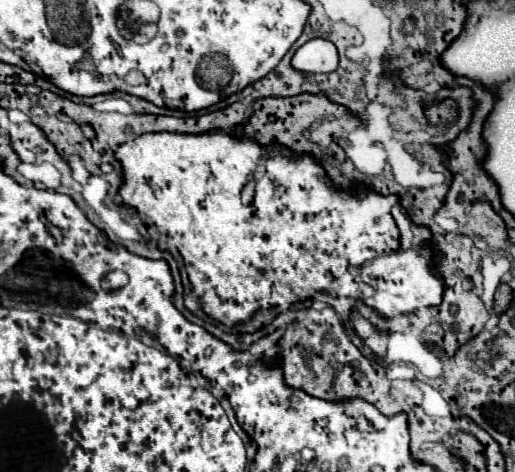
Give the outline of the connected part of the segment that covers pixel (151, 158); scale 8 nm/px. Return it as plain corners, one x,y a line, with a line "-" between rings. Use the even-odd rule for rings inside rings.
214,130
214,132
206,132
206,134
200,134
200,136
192,136
192,134
172,134
172,132
158,132
158,134
142,134
142,136
138,136
138,138
134,138
134,140
130,140
128,144
124,144
124,146
118,146
116,148
116,158
122,162
122,168
124,168
124,184
120,186
120,190
118,190
118,198
116,198
116,202
122,202
122,204
128,204
128,206
134,206
136,210
138,210
138,214
142,214
142,216
146,216
146,218
150,218
150,222
152,224
156,224
158,228
166,228
168,230
168,236
172,238
172,242
178,246
178,250
180,250
180,254
182,254
182,258
184,258
184,264
186,264
186,272
188,272
188,276
190,276
190,282
192,282
192,286
194,286
194,290
198,292
198,296
200,296
200,302
202,302
202,306
204,306
204,310
208,310
210,312
210,316
214,318
214,320
220,320
222,324
226,324
226,326
232,326
232,324
238,324
238,322
244,322
244,320
248,320
248,318
252,318
252,314
256,312
256,310
260,310
260,308
276,308
276,312
280,314
280,312
284,312
284,310
288,310
294,302
300,302
300,300
306,300
306,298
310,298
314,292
318,292
318,290
324,290
324,292
328,292
328,295
333,297
334,294
338,294
338,296
348,296
348,298
362,298
368,306
372,306
374,310
378,310
382,316
386,316
386,318
390,318
390,316
398,316
398,314
406,314
406,312
412,312
412,310
416,310
416,308
422,308
422,306
438,306
438,302
442,302
442,292
444,292
444,286
442,286
442,280
438,278
438,276
434,276
432,274
432,268
430,268
430,258
432,258
432,250
426,246
426,242
430,240
430,230
428,228
424,228
424,226
420,226
420,228
416,228
416,250
414,250
414,244
408,248
408,252
402,252
402,248
400,248
400,232
398,232
398,226
396,226
396,222
394,222
394,218
392,218
392,214
390,214
390,202
374,202
374,194
372,192
358,192
358,194
350,194
350,192
338,192
338,190
332,190
330,188
330,182
326,180
326,176
324,176
324,170
322,170
322,166
312,158
312,156
300,156
300,158
286,158
286,156
268,156
266,152
262,152
262,146
258,146
254,140
250,140
250,138
244,138
244,140
238,140
234,134
230,134
230,132
222,132
222,130
-
246,186
254,186
254,194
252,194
252,200
250,202
244,202
242,200
242,192
246,190
-
362,284
368,284
368,286
372,286
376,292
374,292
374,296
370,296
370,298
366,298
364,294
362,294

